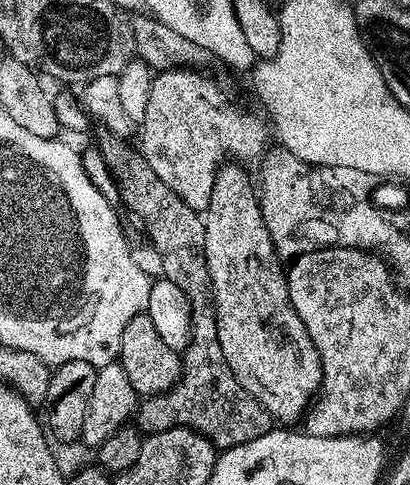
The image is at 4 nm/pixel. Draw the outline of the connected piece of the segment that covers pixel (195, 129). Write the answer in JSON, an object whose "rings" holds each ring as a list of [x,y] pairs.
{"rings":[[[185,67],[157,71],[152,77],[145,118],[138,124],[139,155],[186,206],[197,210],[207,208],[221,164],[229,160],[252,166],[255,160],[263,161],[270,148],[269,121],[235,104],[231,94],[208,75],[212,74]]]}

